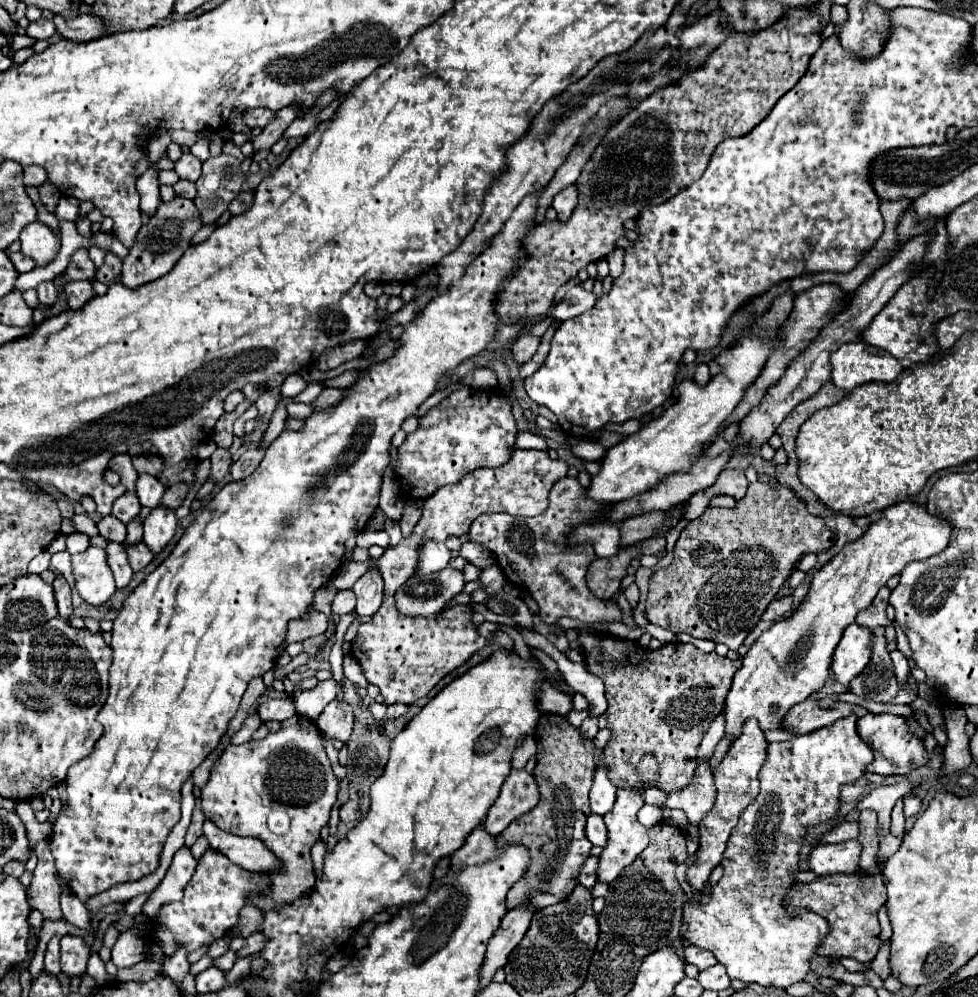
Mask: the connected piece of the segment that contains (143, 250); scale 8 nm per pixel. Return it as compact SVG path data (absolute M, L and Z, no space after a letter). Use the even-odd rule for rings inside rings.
M175 196L171 202L161 202L157 212L149 218L149 222L141 226L135 244L129 248L129 254L123 258L121 282L127 288L137 288L141 284L165 276L175 266L175 262L183 256L183 252L191 246L191 238L201 228L203 228L203 220L199 220L199 210L195 208L193 200Z

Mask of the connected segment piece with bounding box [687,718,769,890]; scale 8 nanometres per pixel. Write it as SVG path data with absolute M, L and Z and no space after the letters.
M751 718L747 720L747 724L743 724L741 728L741 736L731 744L727 756L723 758L723 762L717 766L715 770L715 786L717 786L717 802L713 806L713 810L703 818L699 832L701 832L701 846L697 850L697 862L695 866L689 866L687 870L687 880L693 888L703 890L703 884L707 882L711 870L721 862L721 856L725 852L727 840L731 836L731 830L737 826L737 820L741 816L741 812L755 800L757 792L759 792L759 780L757 774L761 770L761 766L765 764L767 758L767 746L769 742L765 740L763 730L759 730L757 720Z

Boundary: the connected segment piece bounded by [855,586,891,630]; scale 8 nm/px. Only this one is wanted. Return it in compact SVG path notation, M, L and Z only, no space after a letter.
M887 586L881 588L879 594L877 594L877 598L873 600L871 608L867 608L865 612L859 612L859 618L855 622L861 624L861 626L865 626L865 628L871 628L871 630L875 626L889 626L891 620L885 614L885 608L889 604L889 594L891 594L891 590Z

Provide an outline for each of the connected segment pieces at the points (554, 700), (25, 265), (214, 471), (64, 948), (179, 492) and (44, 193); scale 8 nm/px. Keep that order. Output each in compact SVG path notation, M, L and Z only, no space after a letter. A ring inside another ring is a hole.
M545 682L541 686L541 694L539 694L539 710L545 714L565 716L567 712L573 710L573 698L555 690L549 682Z
M7 252L7 254L9 254L9 258L13 260L17 272L29 272L29 270L35 268L35 264L33 264L29 258L25 258L21 252Z
M217 448L217 450L213 452L213 456L211 456L211 464L213 464L213 468L211 468L211 478L213 478L215 482L221 482L221 480L225 480L227 472L229 472L229 468L231 468L231 464L233 464L233 458L231 458L231 454L229 454L227 448Z
M63 936L61 938L61 970L67 976L83 974L89 960L89 946L81 936Z
M183 482L173 484L173 486L169 486L169 488L165 490L165 496L161 498L161 504L169 506L169 508L179 508L181 502L185 500L187 492L189 492L189 486L187 486L187 484L183 484Z
M45 182L45 184L39 186L39 196L41 196L41 202L47 206L47 210L55 212L55 206L61 198L61 192L51 182Z

